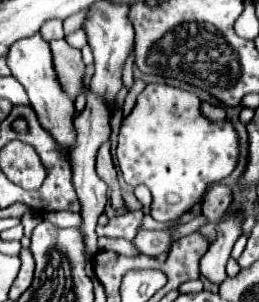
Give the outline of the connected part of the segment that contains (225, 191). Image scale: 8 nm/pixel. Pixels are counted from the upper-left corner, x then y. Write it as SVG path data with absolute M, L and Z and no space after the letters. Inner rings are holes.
M217 183L212 185L204 194L204 203L202 203L202 213L210 219L210 221L220 221L226 213L226 209L230 209L234 203L234 193L228 185Z

